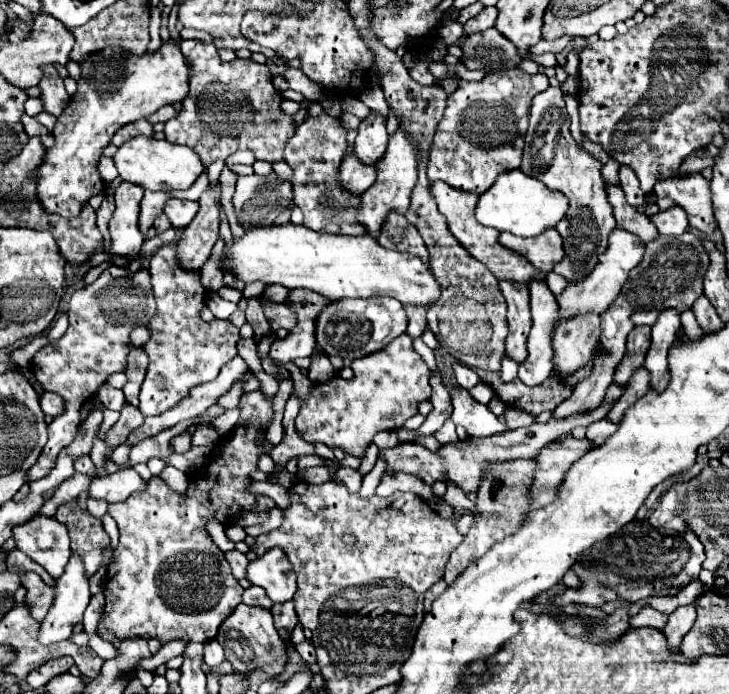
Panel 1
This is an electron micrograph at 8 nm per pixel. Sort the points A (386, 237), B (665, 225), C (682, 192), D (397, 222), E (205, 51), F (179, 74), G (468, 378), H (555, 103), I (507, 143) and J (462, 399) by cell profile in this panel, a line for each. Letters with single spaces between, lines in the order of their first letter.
A D
B
C
E
F
G
H
I
J

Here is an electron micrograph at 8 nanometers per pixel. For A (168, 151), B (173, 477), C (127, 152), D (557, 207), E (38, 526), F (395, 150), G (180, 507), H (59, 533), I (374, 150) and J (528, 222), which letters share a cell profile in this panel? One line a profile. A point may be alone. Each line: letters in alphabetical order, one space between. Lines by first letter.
A C
B
D J
E H
F
G
I

